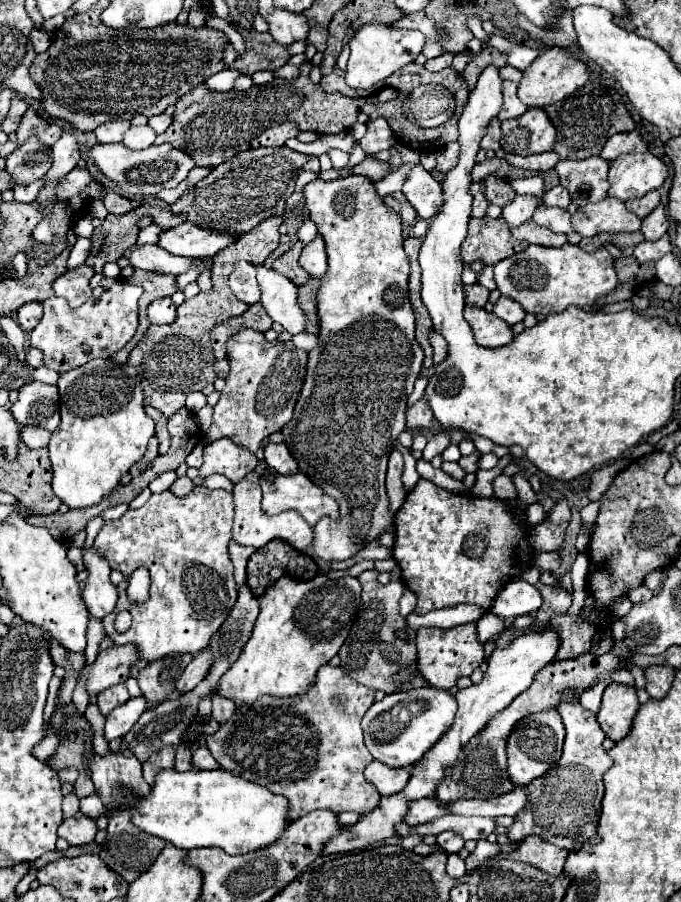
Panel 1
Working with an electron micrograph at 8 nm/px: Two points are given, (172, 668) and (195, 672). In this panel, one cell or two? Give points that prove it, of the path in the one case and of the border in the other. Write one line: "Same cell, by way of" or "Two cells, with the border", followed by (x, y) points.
Two cells, with the border (185, 670), (186, 667), (190, 664), (190, 661), (193, 661), (193, 656)

